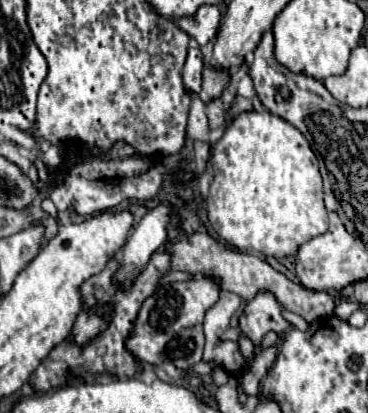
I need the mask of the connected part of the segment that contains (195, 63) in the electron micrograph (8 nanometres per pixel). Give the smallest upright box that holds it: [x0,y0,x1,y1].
[183,48,203,94]

